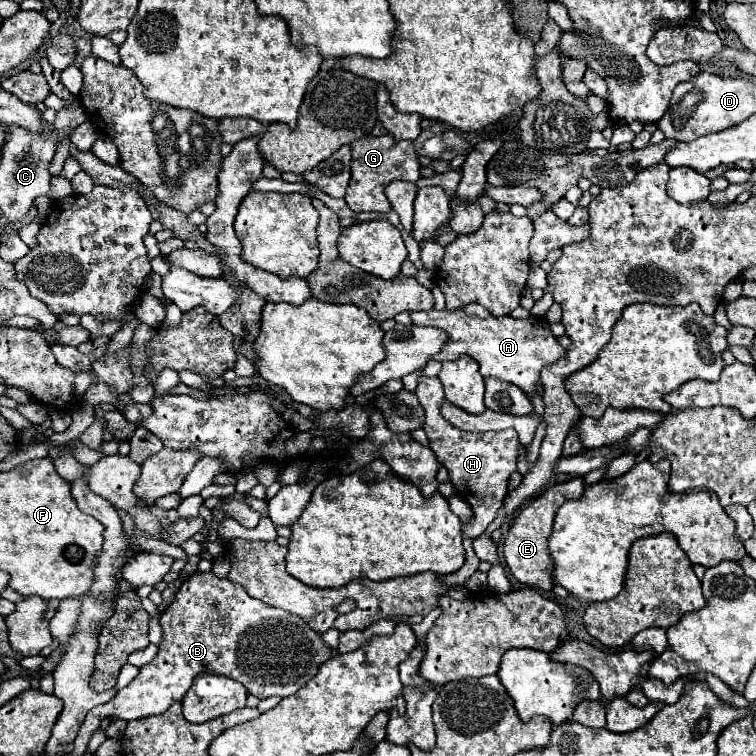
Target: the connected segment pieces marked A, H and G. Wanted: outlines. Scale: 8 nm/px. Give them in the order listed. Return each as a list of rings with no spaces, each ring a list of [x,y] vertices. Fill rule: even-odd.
[[[468,303],[468,305],[464,305],[464,307],[456,309],[456,311],[448,311],[448,309],[442,309],[442,311],[436,311],[436,309],[430,309],[430,311],[410,311],[410,319],[412,319],[414,325],[420,325],[420,327],[438,327],[438,329],[442,329],[448,335],[448,343],[440,351],[440,357],[442,357],[442,353],[456,353],[456,355],[466,353],[474,361],[478,361],[482,377],[498,377],[498,379],[502,379],[506,383],[514,383],[528,397],[532,397],[536,393],[536,381],[540,379],[542,367],[558,361],[558,357],[562,357],[562,353],[566,353],[564,347],[560,347],[558,341],[556,341],[556,337],[552,335],[550,325],[548,325],[546,319],[542,319],[542,317],[530,317],[530,319],[522,321],[522,319],[514,319],[510,315],[494,317],[492,313],[488,313],[478,303]]]
[[[419,377],[415,393],[425,411],[424,431],[430,439],[430,449],[434,451],[436,459],[448,469],[450,481],[456,487],[458,495],[468,501],[474,511],[470,523],[462,525],[462,537],[476,539],[494,521],[496,511],[506,499],[508,477],[516,471],[516,457],[520,445],[518,435],[514,433],[514,429],[468,433],[450,425],[440,414],[444,390],[438,377]]]
[[[388,133],[382,137],[362,137],[352,143],[352,177],[344,197],[352,211],[388,213],[390,203],[384,195],[384,189],[394,179],[406,181],[420,179],[420,163],[412,141],[394,141],[394,137]]]

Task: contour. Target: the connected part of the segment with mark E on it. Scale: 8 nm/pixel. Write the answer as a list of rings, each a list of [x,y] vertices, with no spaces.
[[[574,477],[572,481],[566,483],[558,483],[548,487],[542,495],[538,495],[536,499],[532,499],[526,507],[522,507],[516,517],[510,523],[510,529],[504,537],[504,559],[506,565],[510,567],[510,573],[526,585],[532,585],[534,589],[544,589],[550,591],[554,581],[550,577],[550,553],[548,553],[548,535],[552,531],[552,521],[554,515],[558,511],[558,507],[568,501],[568,499],[578,499],[584,493],[584,479],[582,477]]]

